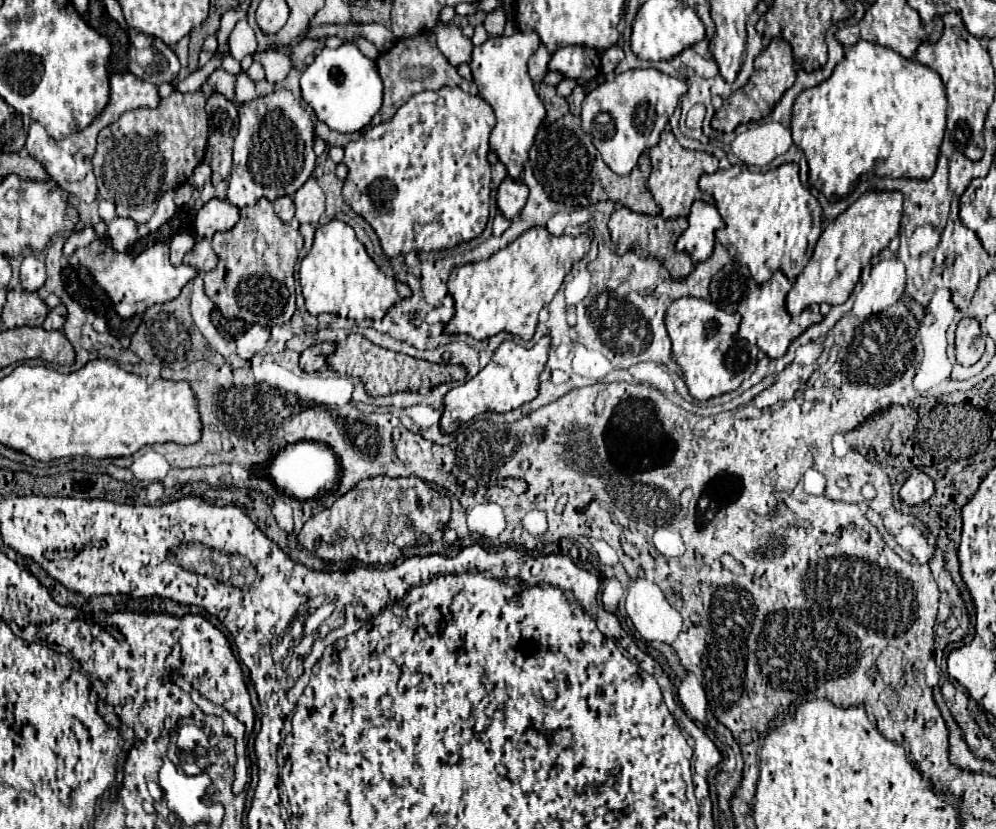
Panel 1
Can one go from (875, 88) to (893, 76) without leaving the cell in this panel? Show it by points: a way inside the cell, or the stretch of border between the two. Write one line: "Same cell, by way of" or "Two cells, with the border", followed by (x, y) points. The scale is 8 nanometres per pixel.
Same cell, by way of (883, 79)

